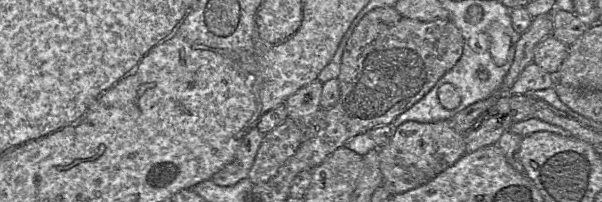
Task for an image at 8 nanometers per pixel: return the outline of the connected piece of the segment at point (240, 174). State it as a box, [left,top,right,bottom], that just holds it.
[211,127,264,186]

